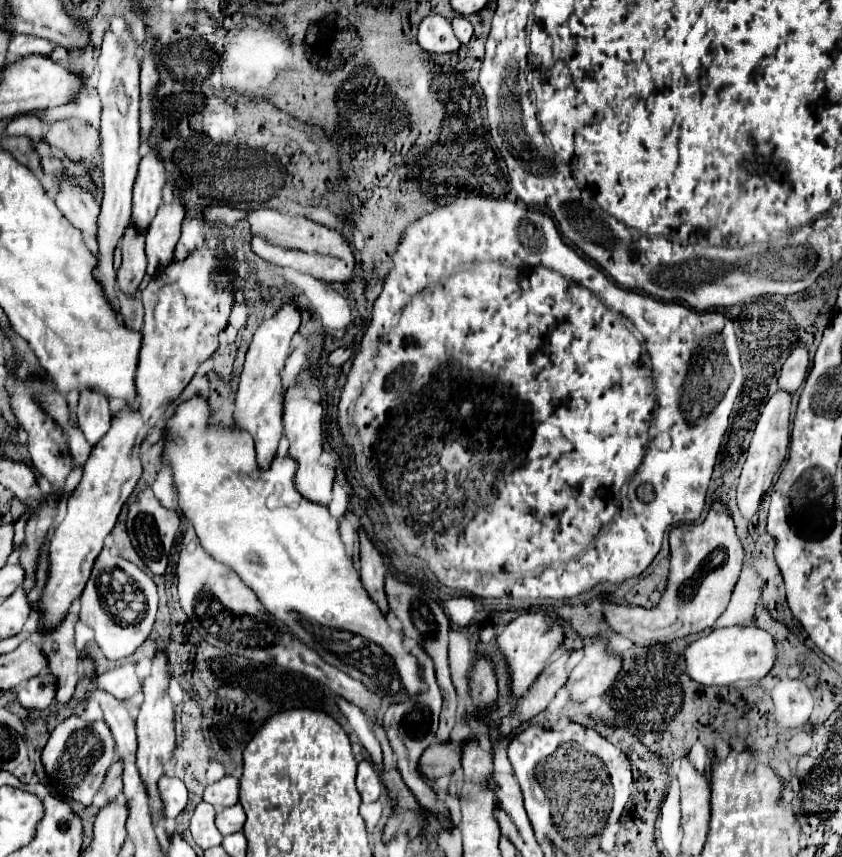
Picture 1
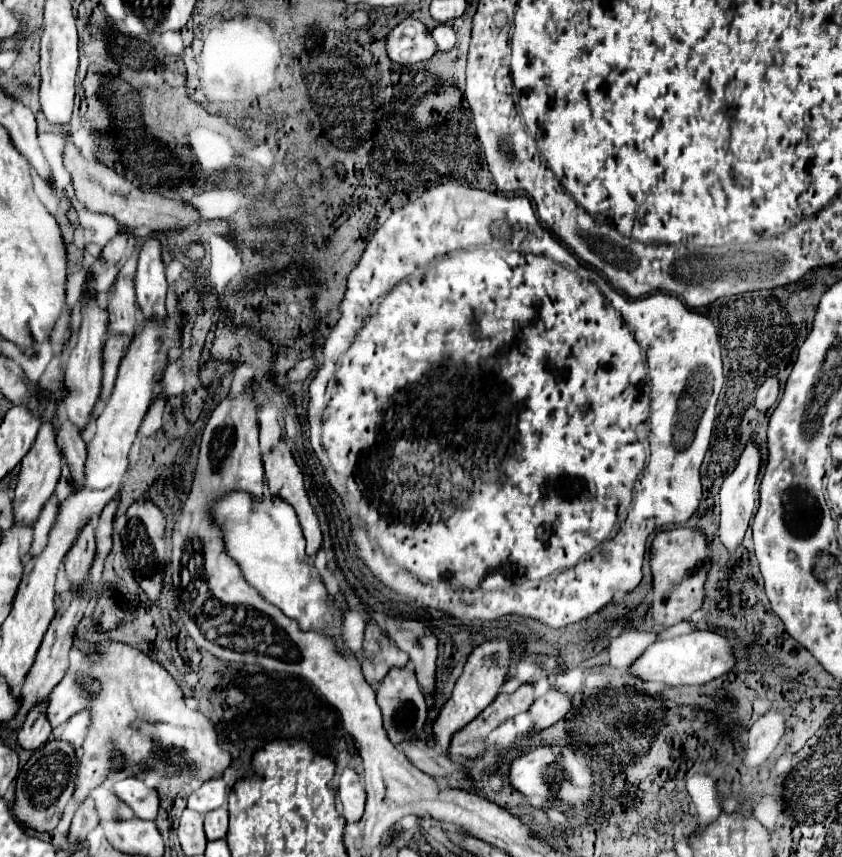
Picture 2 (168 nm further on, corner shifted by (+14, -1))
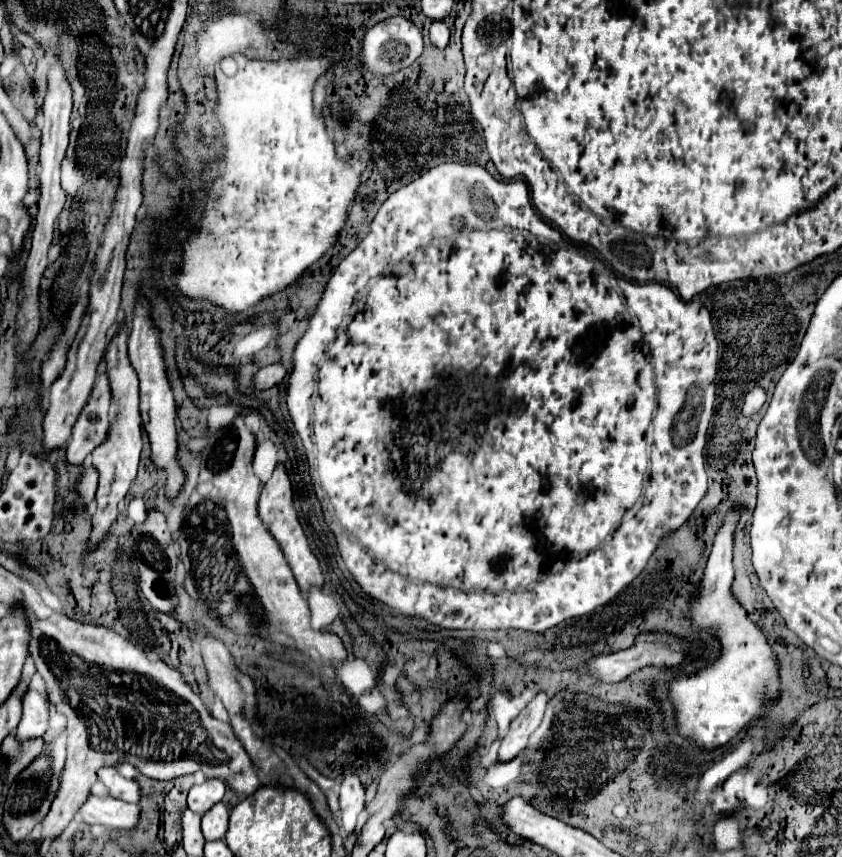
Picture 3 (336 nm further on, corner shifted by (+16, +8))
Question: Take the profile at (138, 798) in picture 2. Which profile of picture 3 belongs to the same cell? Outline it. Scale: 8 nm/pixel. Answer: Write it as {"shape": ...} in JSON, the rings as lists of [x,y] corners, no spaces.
{"shape":[[[104,767],[98,771],[100,781],[108,787],[110,795],[124,799],[128,803],[140,803],[140,785],[134,779],[126,779],[118,773],[116,767]]]}

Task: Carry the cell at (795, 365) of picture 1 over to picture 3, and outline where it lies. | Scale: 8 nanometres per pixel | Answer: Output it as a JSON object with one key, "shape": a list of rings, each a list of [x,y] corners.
{"shape":[[[754,387],[754,389],[746,395],[742,411],[744,411],[744,415],[754,415],[764,403],[766,403],[766,391],[764,391],[762,387]]]}

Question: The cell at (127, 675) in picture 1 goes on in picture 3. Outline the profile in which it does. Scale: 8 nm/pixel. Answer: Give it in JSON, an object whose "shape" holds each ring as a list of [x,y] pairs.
{"shape":[[[30,689],[22,701],[22,721],[16,729],[16,737],[20,741],[32,739],[32,737],[42,737],[48,729],[48,717],[50,717],[50,703],[48,695]]]}

